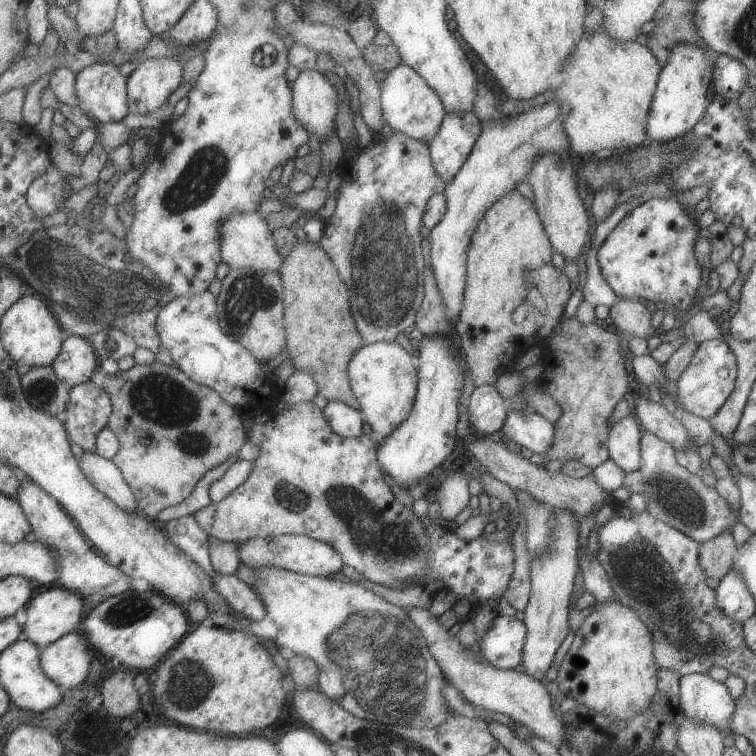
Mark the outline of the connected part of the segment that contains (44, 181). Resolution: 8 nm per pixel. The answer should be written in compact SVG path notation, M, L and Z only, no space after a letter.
M51 166L47 176L37 176L29 184L25 192L25 206L33 212L37 220L41 220L47 214L53 214L57 204L65 202L63 188L65 188L65 178L59 174L57 166Z

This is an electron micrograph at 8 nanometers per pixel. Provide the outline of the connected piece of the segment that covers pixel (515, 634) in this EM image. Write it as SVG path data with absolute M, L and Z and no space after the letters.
M499 616L485 632L477 654L497 670L513 670L521 664L521 648L525 642L523 622L511 616Z

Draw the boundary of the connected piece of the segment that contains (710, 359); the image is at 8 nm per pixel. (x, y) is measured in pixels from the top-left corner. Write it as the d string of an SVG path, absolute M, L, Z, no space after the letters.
M703 340L697 344L697 350L693 352L689 364L681 370L681 374L675 380L675 394L673 400L677 408L685 414L693 414L701 420L711 420L721 404L729 398L729 392L733 392L733 380L735 380L735 356L727 348L723 340Z

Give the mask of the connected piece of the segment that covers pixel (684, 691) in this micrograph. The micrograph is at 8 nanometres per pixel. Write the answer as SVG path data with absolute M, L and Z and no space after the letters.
M685 674L679 678L679 708L683 710L683 714L689 718L697 718L713 724L723 736L729 734L729 730L725 730L725 722L733 712L733 706L735 706L735 700L727 692L727 688L711 680L709 674Z

